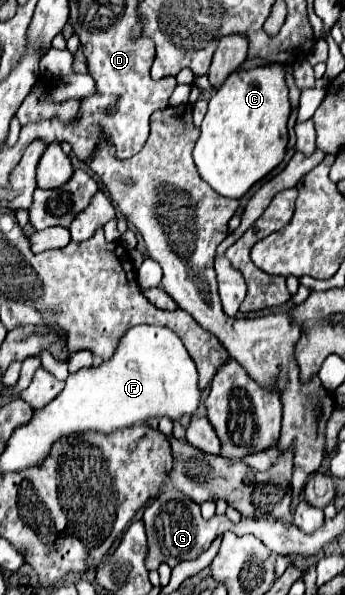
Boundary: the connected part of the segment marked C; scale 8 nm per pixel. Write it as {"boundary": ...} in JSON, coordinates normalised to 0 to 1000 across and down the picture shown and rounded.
{"boundary":[[[814,106],[733,116],[693,116],[606,166],[600,193],[583,207],[583,230],[559,250],[577,294],[646,331],[699,334],[751,301],[791,287],[826,264],[838,146],[832,119]]]}

